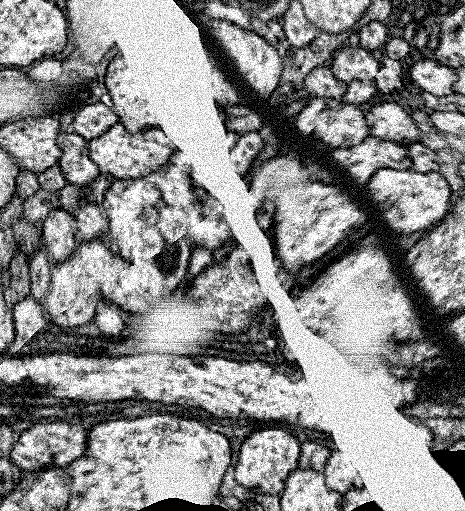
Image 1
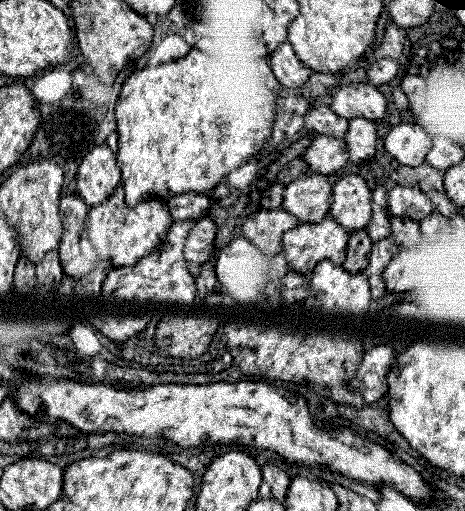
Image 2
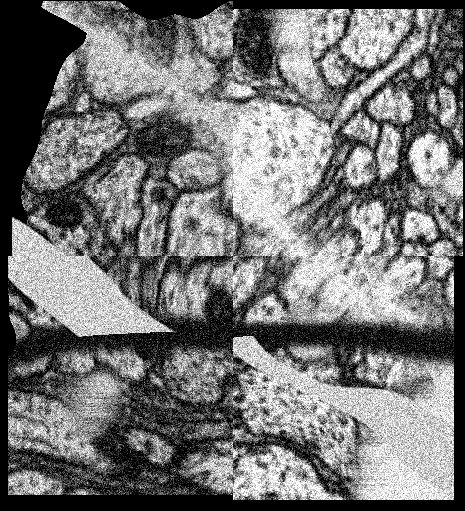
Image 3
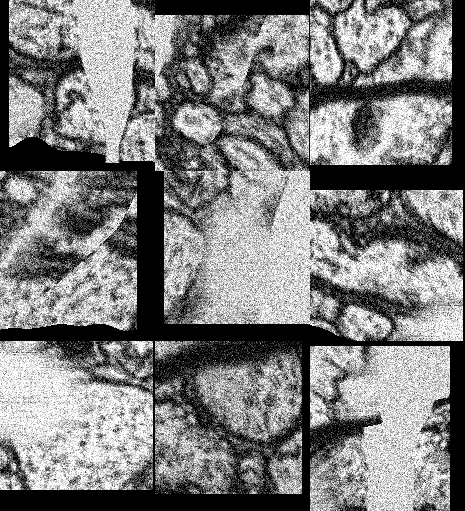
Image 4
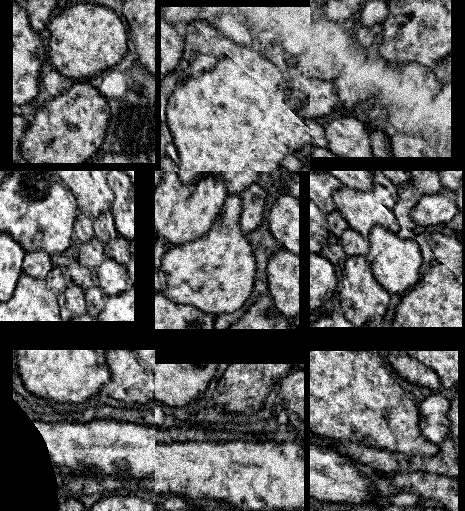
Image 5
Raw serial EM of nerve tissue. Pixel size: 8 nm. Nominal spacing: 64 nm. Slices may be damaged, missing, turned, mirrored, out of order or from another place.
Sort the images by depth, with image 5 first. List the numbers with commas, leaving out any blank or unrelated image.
5, 1, 2, 4, 3

